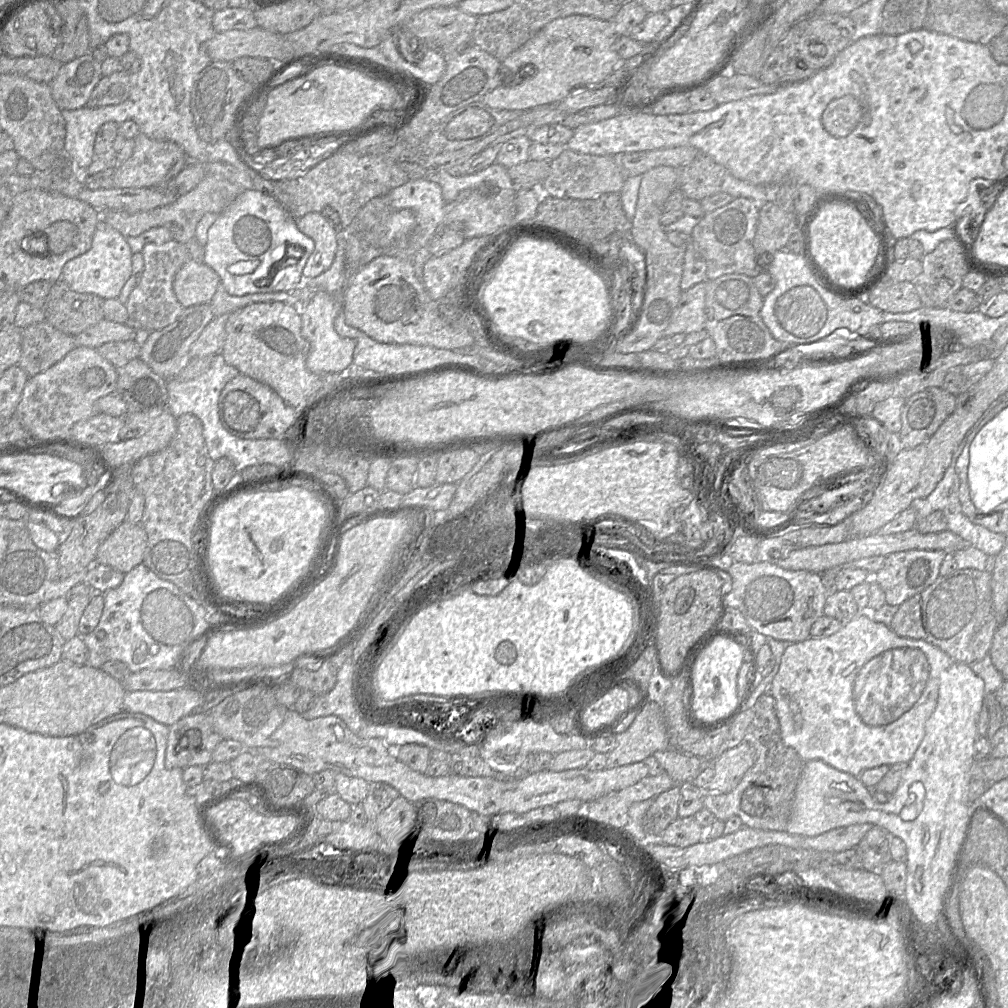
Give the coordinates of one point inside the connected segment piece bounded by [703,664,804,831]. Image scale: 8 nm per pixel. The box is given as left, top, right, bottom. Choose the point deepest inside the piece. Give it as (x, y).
(763, 799)

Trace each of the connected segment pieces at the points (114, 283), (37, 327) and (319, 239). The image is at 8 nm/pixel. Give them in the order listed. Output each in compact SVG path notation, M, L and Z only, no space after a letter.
M101 214L101 219L98 221L97 225L96 225L96 229L95 229L95 232L94 232L94 235L93 235L93 239L92 239L92 244L91 244L91 247L90 249L69 260L68 262L66 262L62 268L62 273L61 273L61 279L64 280L67 285L75 292L77 293L90 293L90 294L95 294L103 299L117 299L117 297L119 296L124 284L126 283L126 281L129 279L130 275L131 275L131 272L132 272L132 252L131 252L131 249L126 241L126 238L120 233L118 232L117 230L115 230L113 227L111 227L107 222L105 222L103 219L102 219L102 214Z
M46 321L36 323L22 330L22 351L17 365L32 377L62 360L75 347L74 336L59 331Z
M318 212L307 213L296 222L297 228L314 241L314 250L303 268L303 279L310 280L332 265L338 247L338 233Z

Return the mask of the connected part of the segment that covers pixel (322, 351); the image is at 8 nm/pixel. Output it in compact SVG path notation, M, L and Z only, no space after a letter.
M319 291L314 294L307 303L300 306L301 332L309 342L310 350L306 359L306 367L312 373L324 375L345 371L353 363L353 353L356 346L355 340L341 337L334 328L336 316L343 311L343 296L334 299L328 293Z

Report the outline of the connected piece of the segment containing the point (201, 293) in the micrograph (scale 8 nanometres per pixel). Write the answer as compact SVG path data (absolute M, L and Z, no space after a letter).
M188 259L177 271L173 291L185 308L209 303L220 284L219 275L204 262Z

